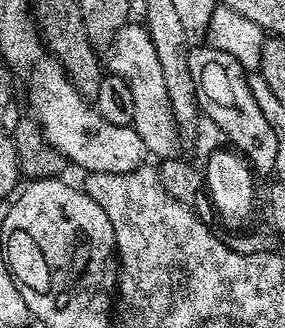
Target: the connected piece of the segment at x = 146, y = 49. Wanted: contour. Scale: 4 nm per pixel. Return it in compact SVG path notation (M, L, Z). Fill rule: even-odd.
M129 23L117 31L112 40L110 52L106 57L108 65L115 76L126 79L130 92L134 94L134 119L131 126L138 135L142 135L142 143L146 143L149 154L156 159L167 159L177 156L180 149L182 130L176 123L176 116L170 107L170 95L166 93L166 78L162 75L162 63L158 63L158 51L154 51L154 43L150 39L147 28L143 24Z

